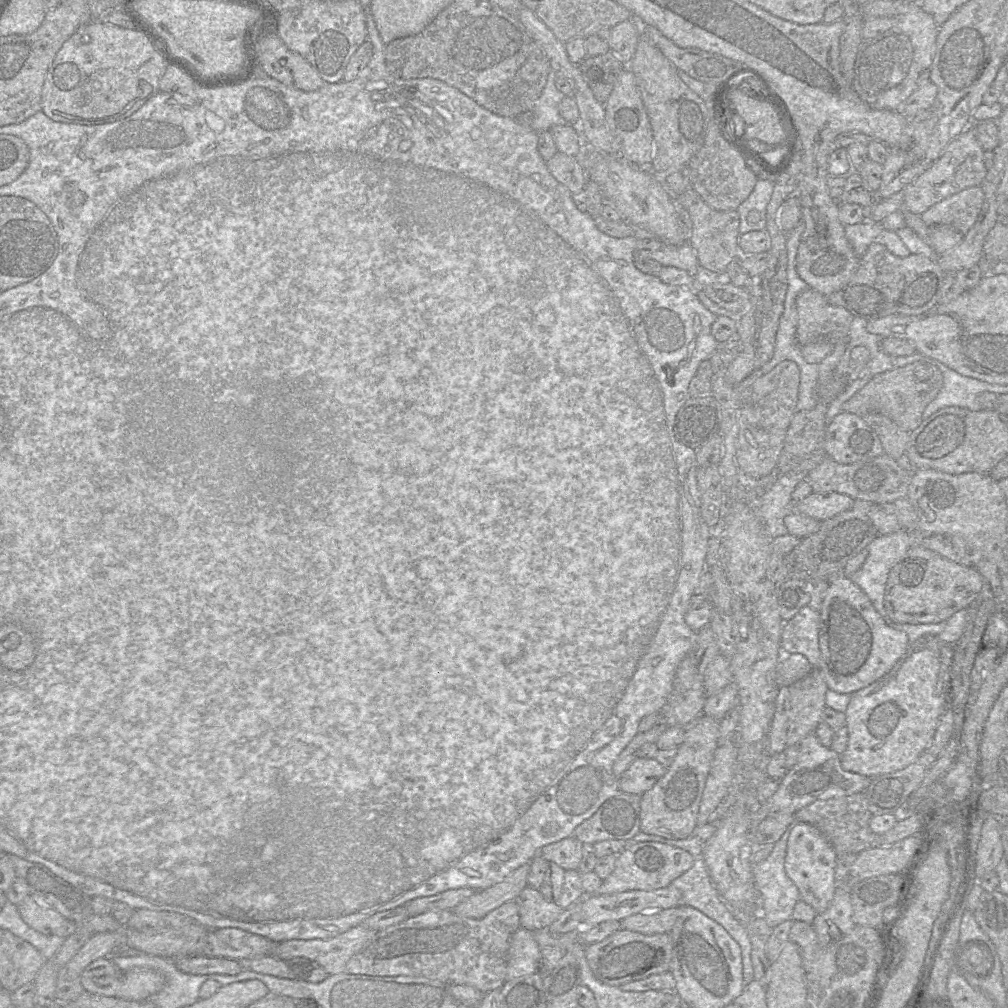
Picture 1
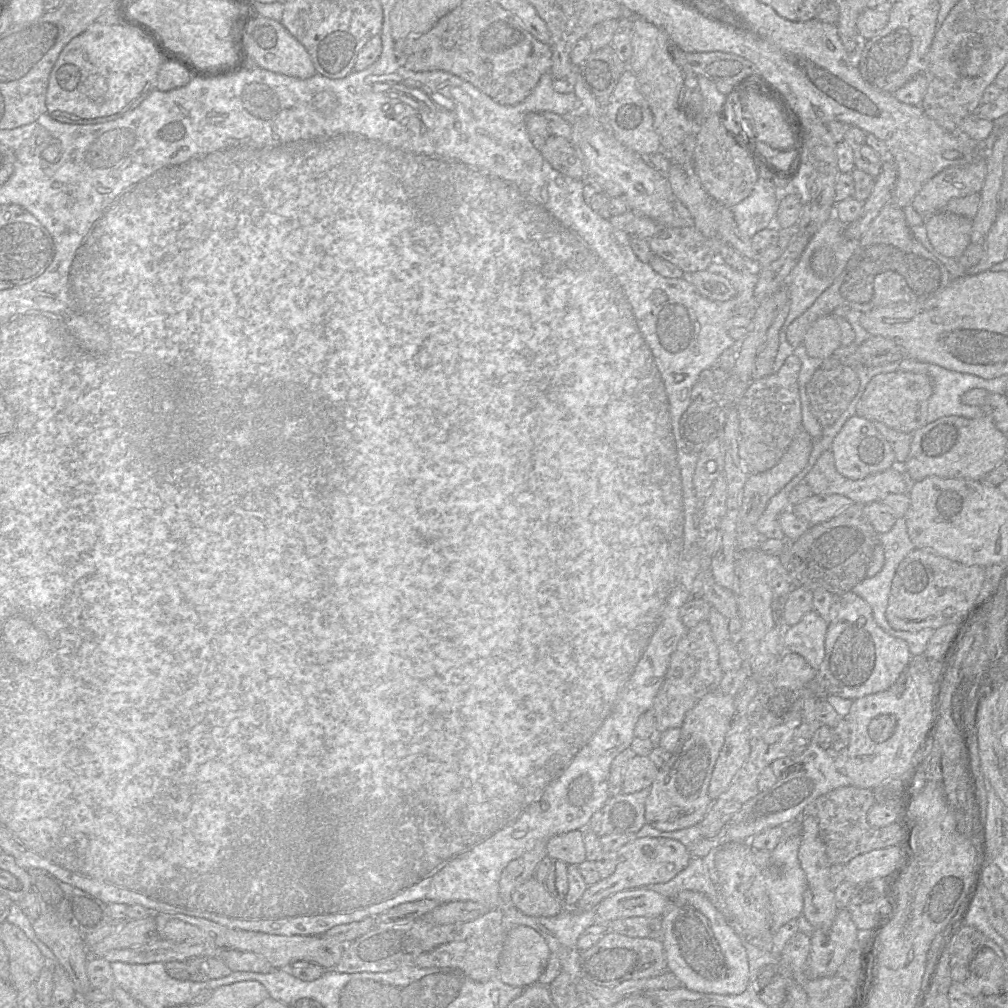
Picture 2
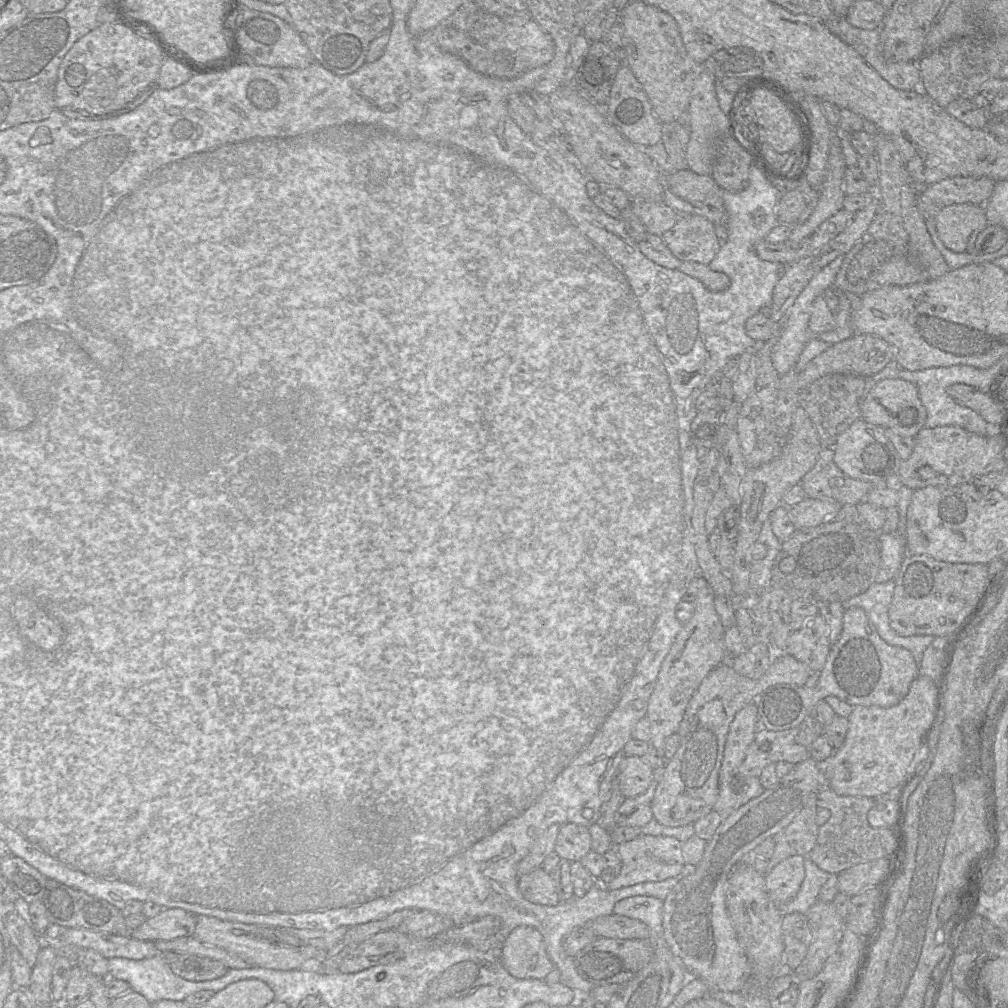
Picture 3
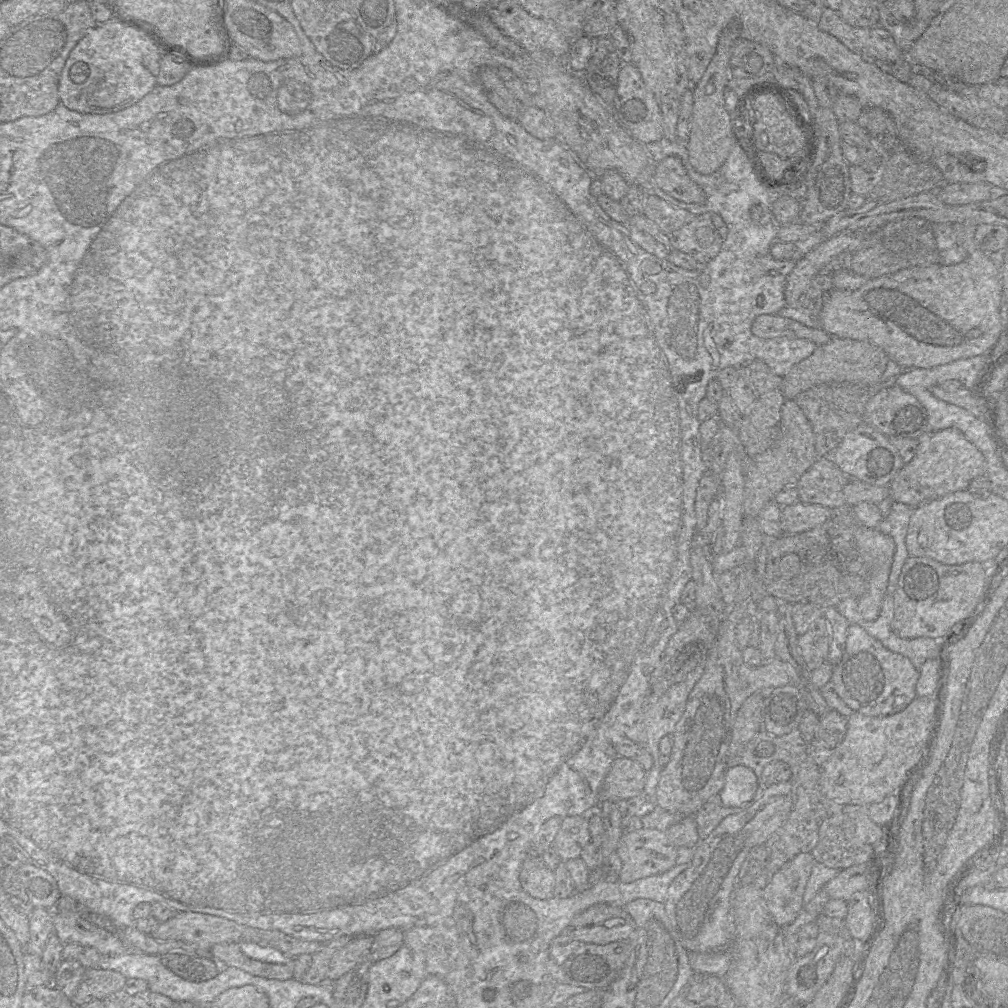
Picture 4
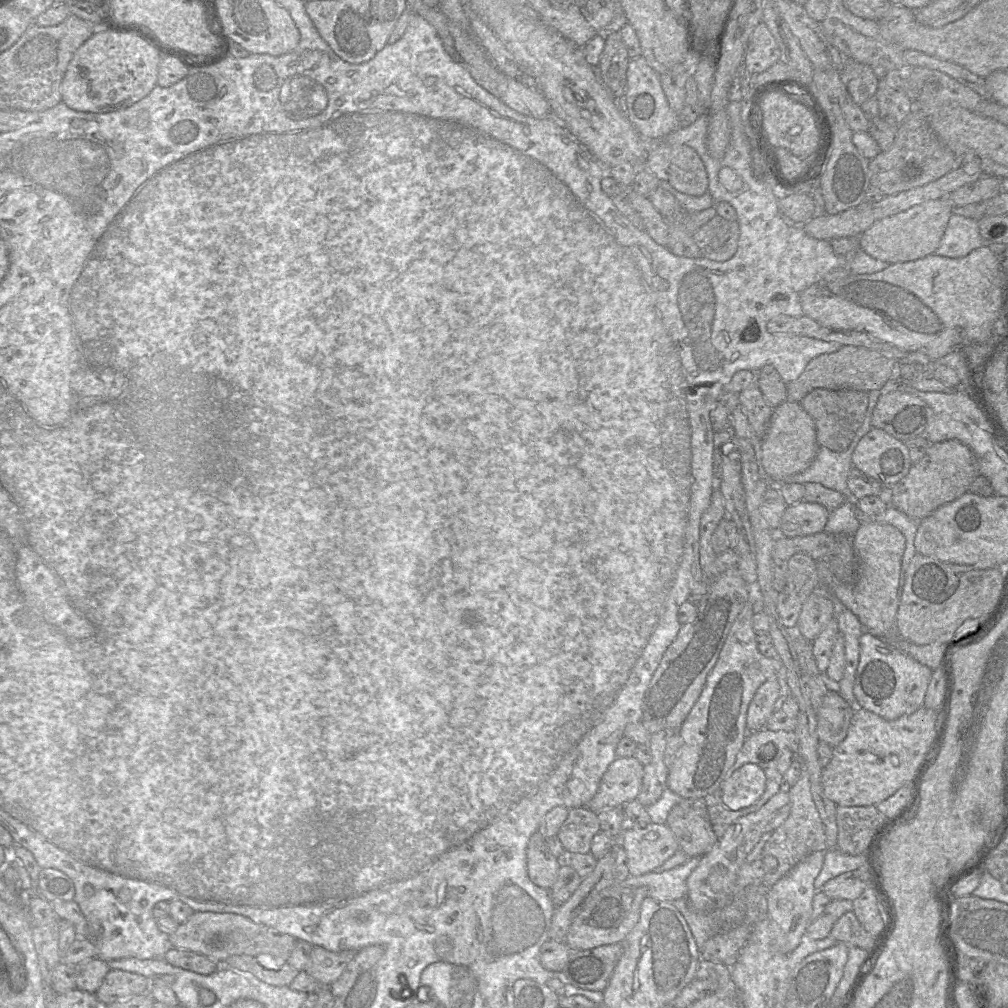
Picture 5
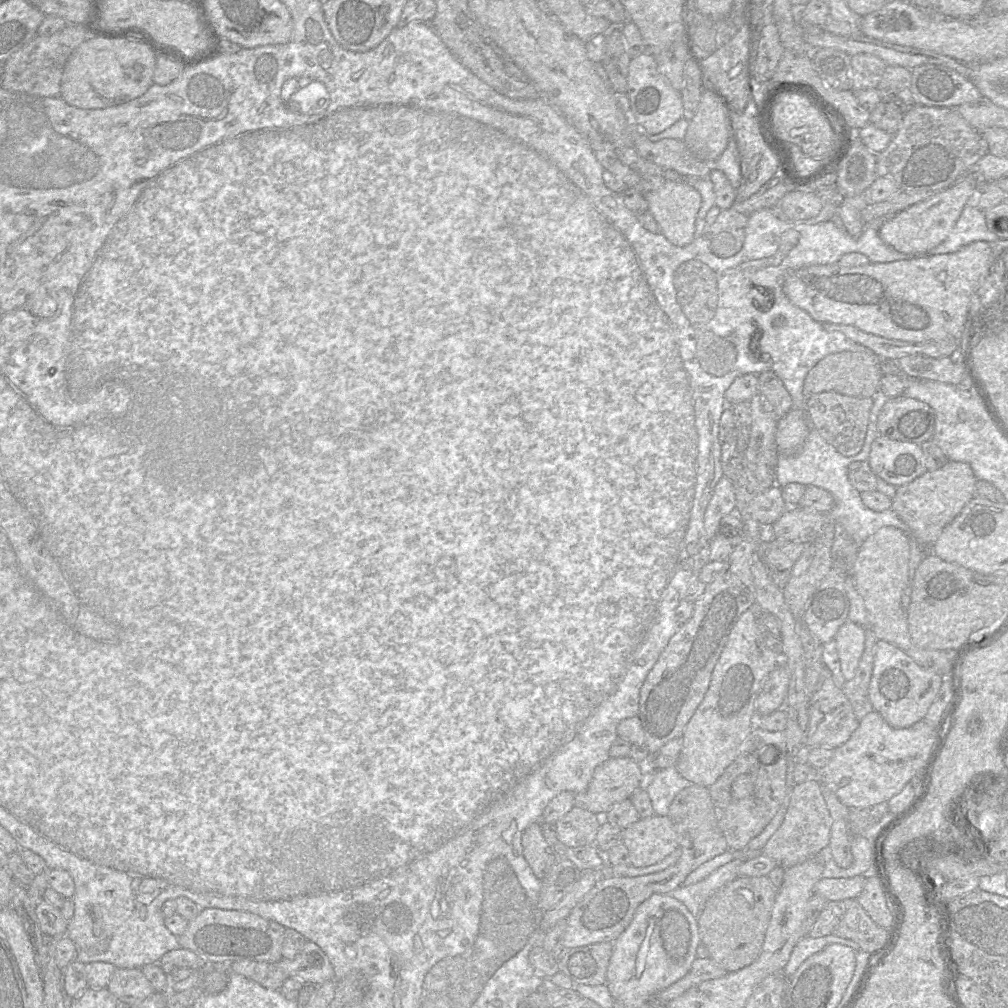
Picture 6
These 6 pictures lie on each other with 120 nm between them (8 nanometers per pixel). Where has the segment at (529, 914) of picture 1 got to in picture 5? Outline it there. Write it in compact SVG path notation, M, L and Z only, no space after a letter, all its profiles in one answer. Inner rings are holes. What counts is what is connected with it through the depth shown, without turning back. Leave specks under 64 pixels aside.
M539 831L528 841L526 858L530 880L538 887L550 890L557 879L560 865L558 859L550 853L545 838Z

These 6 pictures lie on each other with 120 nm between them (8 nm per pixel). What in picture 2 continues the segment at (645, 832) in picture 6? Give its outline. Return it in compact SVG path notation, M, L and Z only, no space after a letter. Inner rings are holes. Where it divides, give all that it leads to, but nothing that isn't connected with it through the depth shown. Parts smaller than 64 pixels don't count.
M662 837L637 838L617 851L617 865L613 874L588 886L576 907L572 909L592 910L602 900L620 891L666 883L683 871L688 866L690 859L689 848L677 840Z

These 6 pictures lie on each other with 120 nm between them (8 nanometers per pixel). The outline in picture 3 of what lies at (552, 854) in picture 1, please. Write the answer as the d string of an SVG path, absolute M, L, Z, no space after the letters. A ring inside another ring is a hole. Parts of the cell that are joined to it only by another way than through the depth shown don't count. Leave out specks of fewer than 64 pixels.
M566 823L561 825L554 851L560 858L577 862L591 851L591 834L586 826Z

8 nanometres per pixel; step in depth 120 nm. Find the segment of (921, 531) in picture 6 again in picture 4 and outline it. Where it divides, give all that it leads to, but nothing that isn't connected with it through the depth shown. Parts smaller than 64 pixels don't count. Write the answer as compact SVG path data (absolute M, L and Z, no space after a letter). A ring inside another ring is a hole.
M957 428L927 431L918 438L914 458L905 463L889 484L893 501L917 507L956 491L968 489L971 481L986 473L982 452Z

